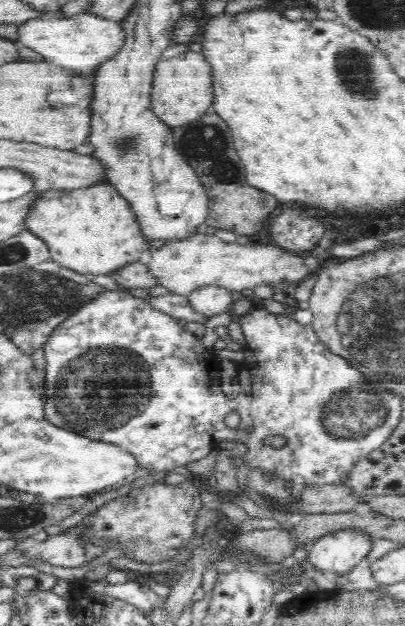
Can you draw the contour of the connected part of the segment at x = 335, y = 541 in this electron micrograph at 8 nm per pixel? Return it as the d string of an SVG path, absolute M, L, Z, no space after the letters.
M339 528L327 532L308 546L309 559L323 572L345 574L373 548L372 534L360 528Z

